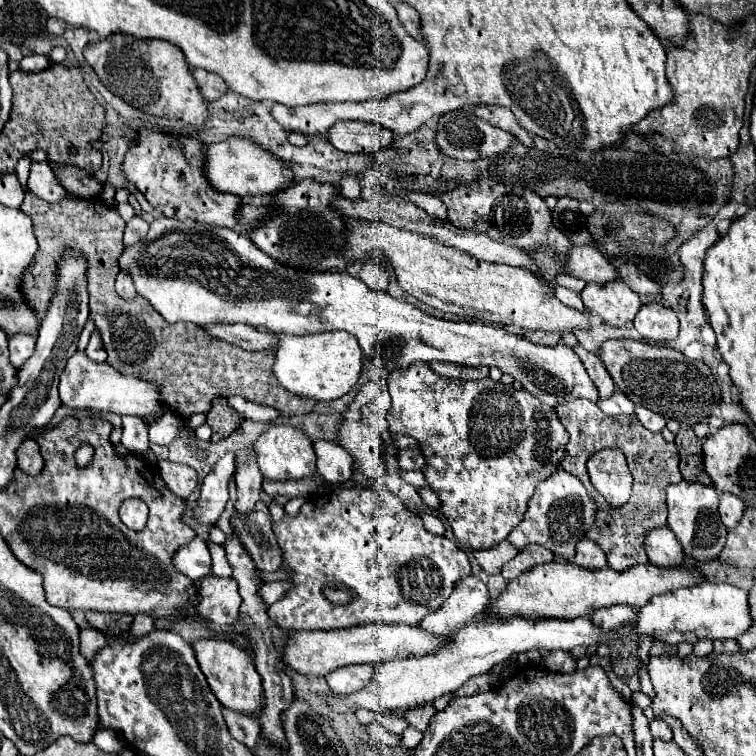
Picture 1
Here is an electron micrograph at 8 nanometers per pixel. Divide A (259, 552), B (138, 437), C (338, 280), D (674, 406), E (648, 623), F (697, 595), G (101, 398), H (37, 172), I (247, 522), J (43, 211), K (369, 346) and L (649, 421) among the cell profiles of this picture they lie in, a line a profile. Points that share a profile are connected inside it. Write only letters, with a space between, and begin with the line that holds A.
A I
B
C K
D
E F
G
H
J
L

